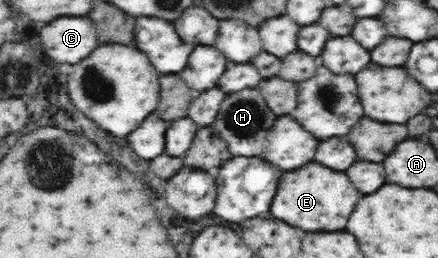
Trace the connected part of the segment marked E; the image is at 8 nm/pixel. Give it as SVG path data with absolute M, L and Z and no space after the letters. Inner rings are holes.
M309 163L297 171L287 171L281 177L271 213L275 219L305 231L343 231L357 199L359 191L353 189L345 173L337 173L319 163Z

